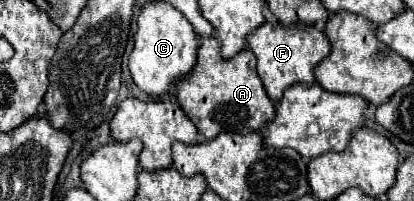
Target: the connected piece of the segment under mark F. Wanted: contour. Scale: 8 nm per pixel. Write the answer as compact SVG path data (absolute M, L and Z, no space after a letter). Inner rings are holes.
M273 19L267 21L267 25L261 25L249 35L249 49L257 55L257 73L261 75L261 81L267 89L267 95L273 101L279 101L287 87L295 83L313 85L315 83L315 67L329 57L331 43L323 29L315 25L293 25L283 27L281 23L273 25Z

